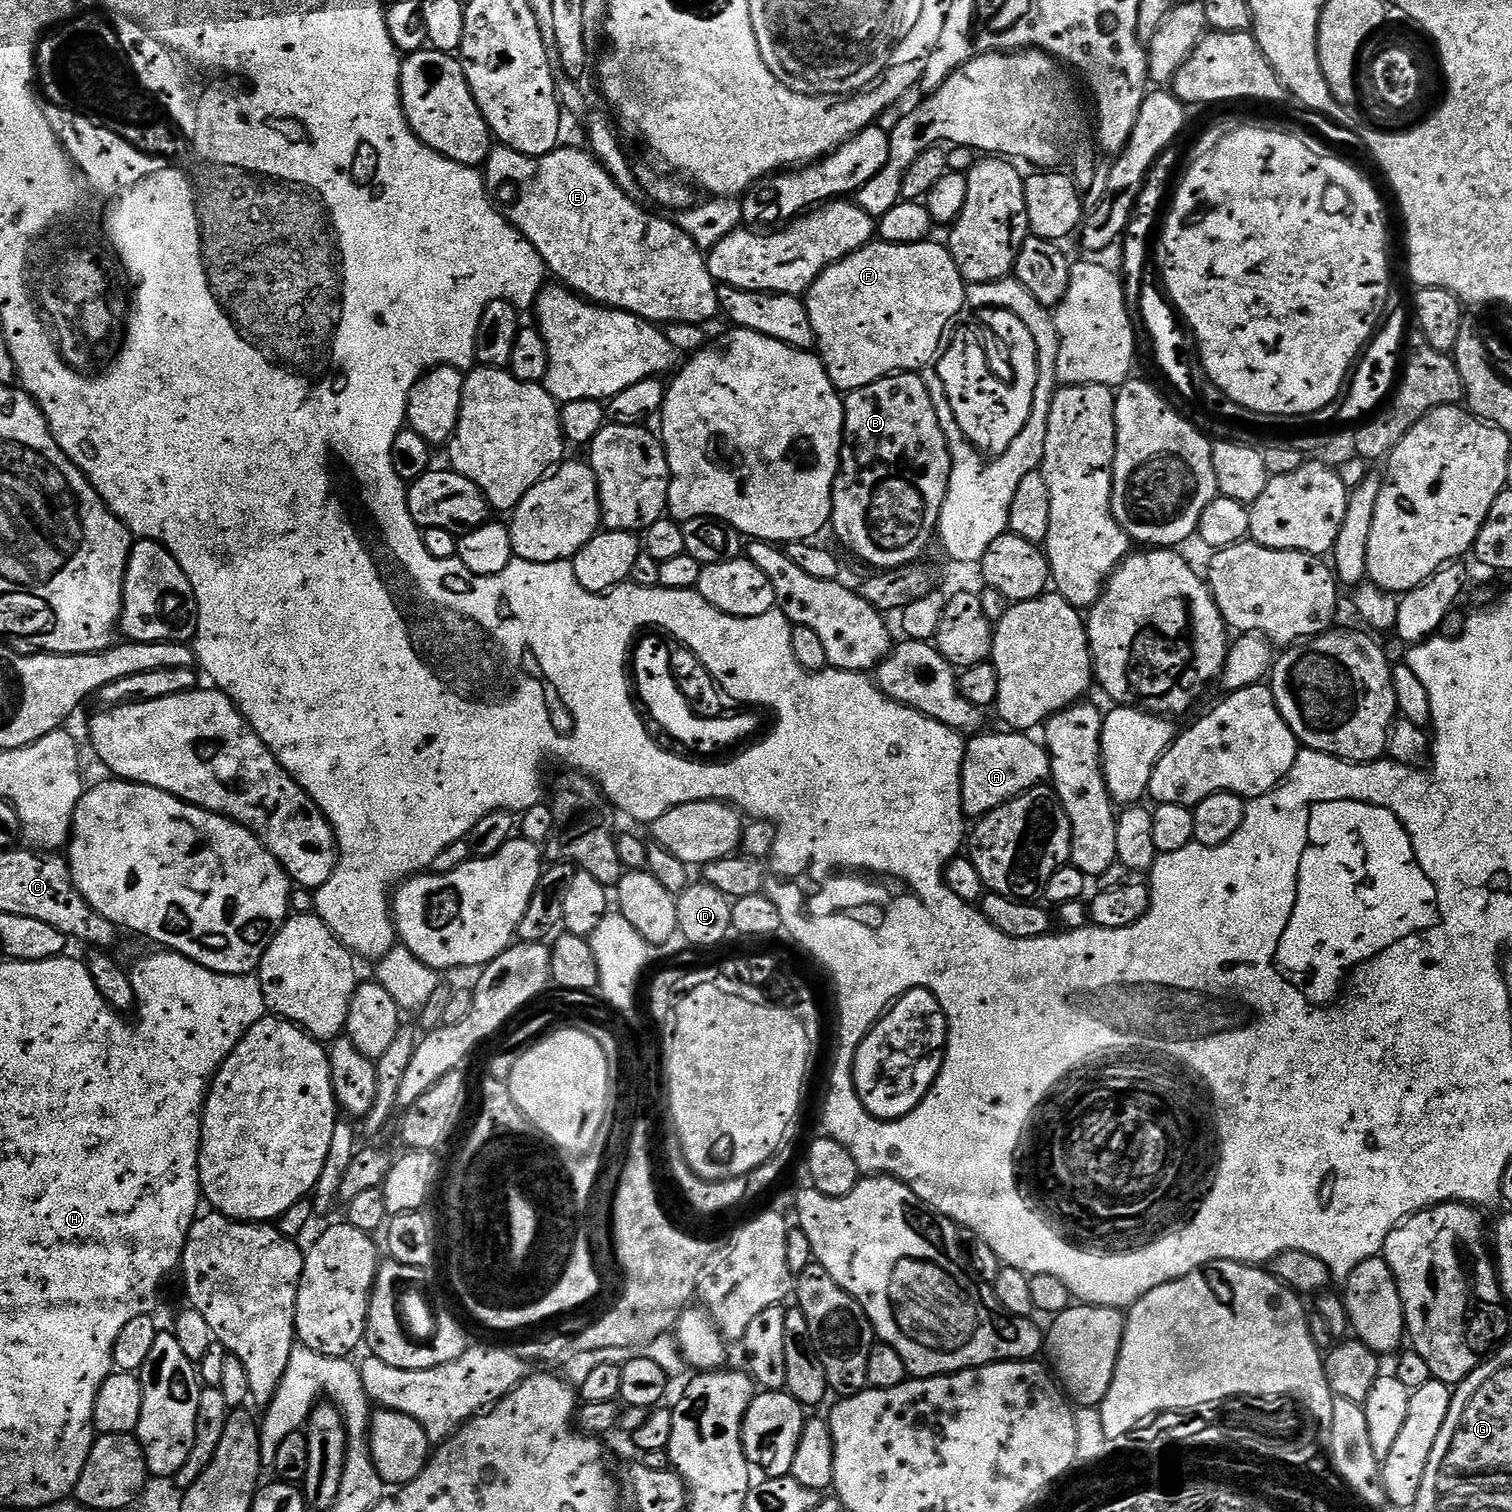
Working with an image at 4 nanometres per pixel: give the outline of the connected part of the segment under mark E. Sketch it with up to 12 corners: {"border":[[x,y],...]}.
{"border":[[493,147],[500,213],[577,296],[720,312],[705,253],[591,151]]}

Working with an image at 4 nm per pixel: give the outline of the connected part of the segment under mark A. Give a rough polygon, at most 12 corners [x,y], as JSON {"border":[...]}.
{"border":[[1015,730],[964,745],[965,817],[1051,777],[1043,743]]}

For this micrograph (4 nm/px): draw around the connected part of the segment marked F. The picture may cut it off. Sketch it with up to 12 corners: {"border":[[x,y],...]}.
{"border":[[870,243],[806,303],[841,393],[941,355],[965,311],[947,247]]}

